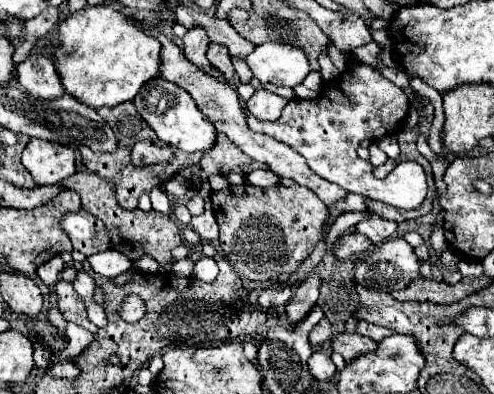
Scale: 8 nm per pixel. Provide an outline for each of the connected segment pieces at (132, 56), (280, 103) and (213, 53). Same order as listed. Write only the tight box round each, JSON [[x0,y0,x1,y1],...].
[[53,6,161,108],[247,88,287,120],[207,42,235,82]]

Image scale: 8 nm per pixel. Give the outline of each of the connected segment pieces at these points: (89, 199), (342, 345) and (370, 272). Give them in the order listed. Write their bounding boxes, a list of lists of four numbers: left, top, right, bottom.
[[63,172,183,264],[333,334,377,362],[355,238,421,292]]

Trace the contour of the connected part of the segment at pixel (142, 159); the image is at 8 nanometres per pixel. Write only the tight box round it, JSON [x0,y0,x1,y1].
[133,140,173,168]

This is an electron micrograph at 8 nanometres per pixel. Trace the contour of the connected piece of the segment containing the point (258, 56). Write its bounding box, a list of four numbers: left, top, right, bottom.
[247,42,311,88]

